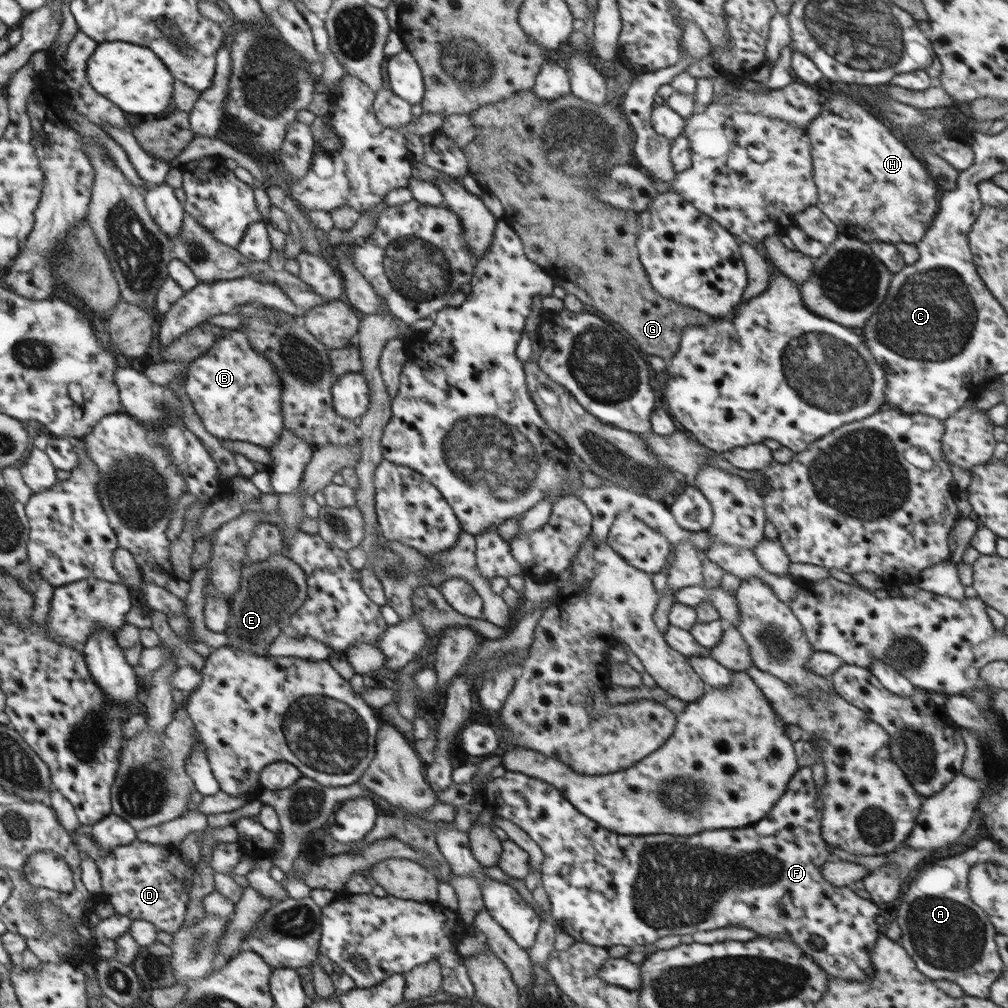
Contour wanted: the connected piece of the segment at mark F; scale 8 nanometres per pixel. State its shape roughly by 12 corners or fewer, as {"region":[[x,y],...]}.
{"region":[[811,766],[762,820],[612,834],[506,771],[575,941],[742,926],[863,982],[881,910],[820,874]]}

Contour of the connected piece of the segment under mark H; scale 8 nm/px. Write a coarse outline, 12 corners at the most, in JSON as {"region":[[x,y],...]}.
{"region":[[838,90],[806,128],[815,205],[844,235],[915,245],[942,189]]}

